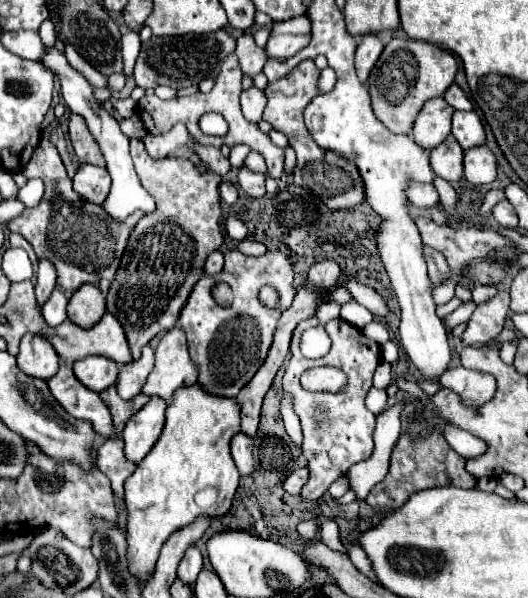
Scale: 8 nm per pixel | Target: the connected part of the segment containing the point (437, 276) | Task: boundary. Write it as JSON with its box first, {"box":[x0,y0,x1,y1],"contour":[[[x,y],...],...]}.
{"box":[424,246,450,284],"contour":[[[424,246],[424,260],[428,264],[428,276],[434,284],[442,284],[450,278],[450,268],[446,264],[446,258],[438,252],[438,250],[432,250],[428,246]]]}

